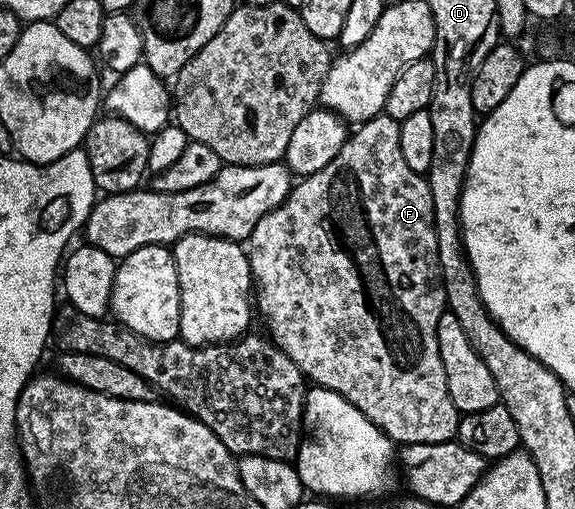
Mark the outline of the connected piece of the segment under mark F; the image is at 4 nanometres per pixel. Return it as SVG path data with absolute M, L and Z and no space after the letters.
M383 113L372 117L367 123L357 124L347 134L340 153L336 153L336 157L332 157L332 161L328 161L320 173L299 178L293 184L290 196L276 209L260 217L260 221L256 221L256 229L252 229L248 240L248 254L250 273L256 284L256 303L262 306L266 314L266 323L271 331L269 334L311 384L332 389L340 393L340 397L352 401L352 405L356 405L356 409L360 409L360 413L364 413L364 417L376 424L395 445L448 443L457 436L460 413L456 405L452 405L448 381L444 377L444 361L440 361L436 341L436 325L447 306L446 290L440 273L440 253L436 245L432 189L428 189L425 175L416 173L416 169L411 169L404 162L400 149L399 120Z

